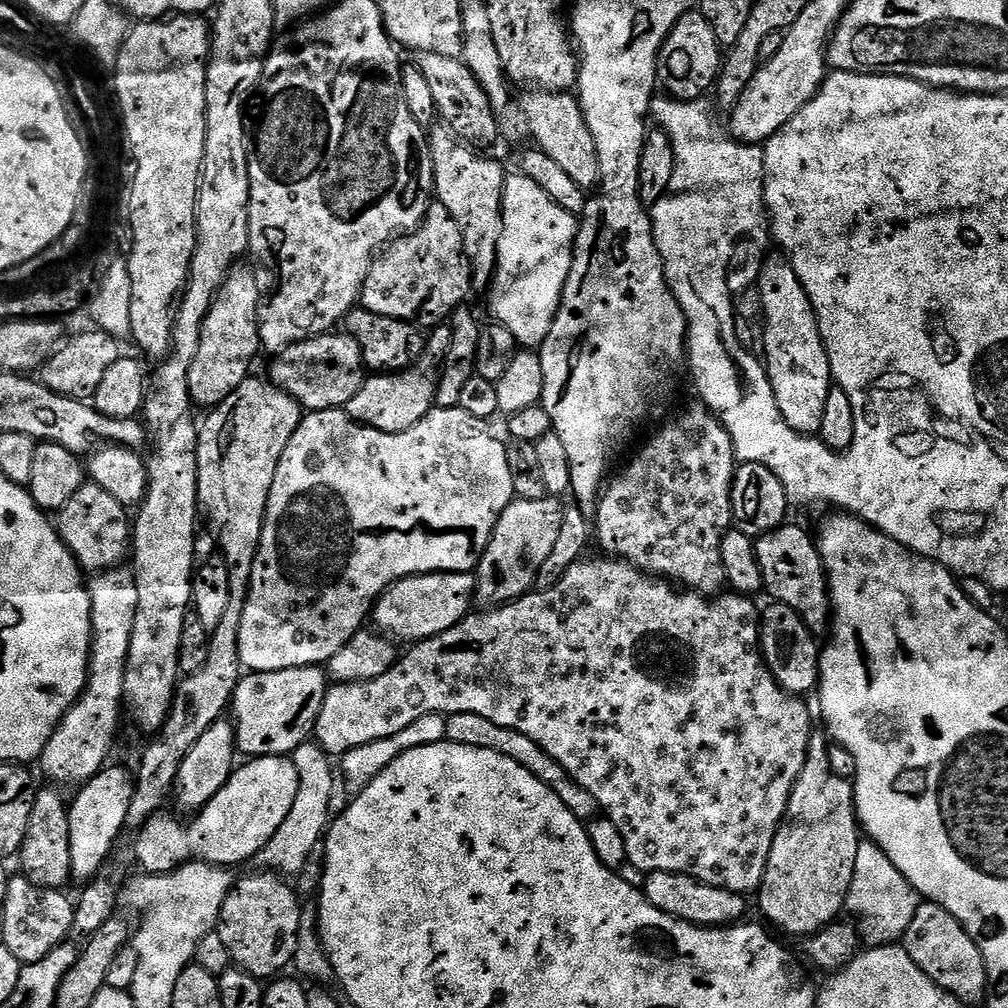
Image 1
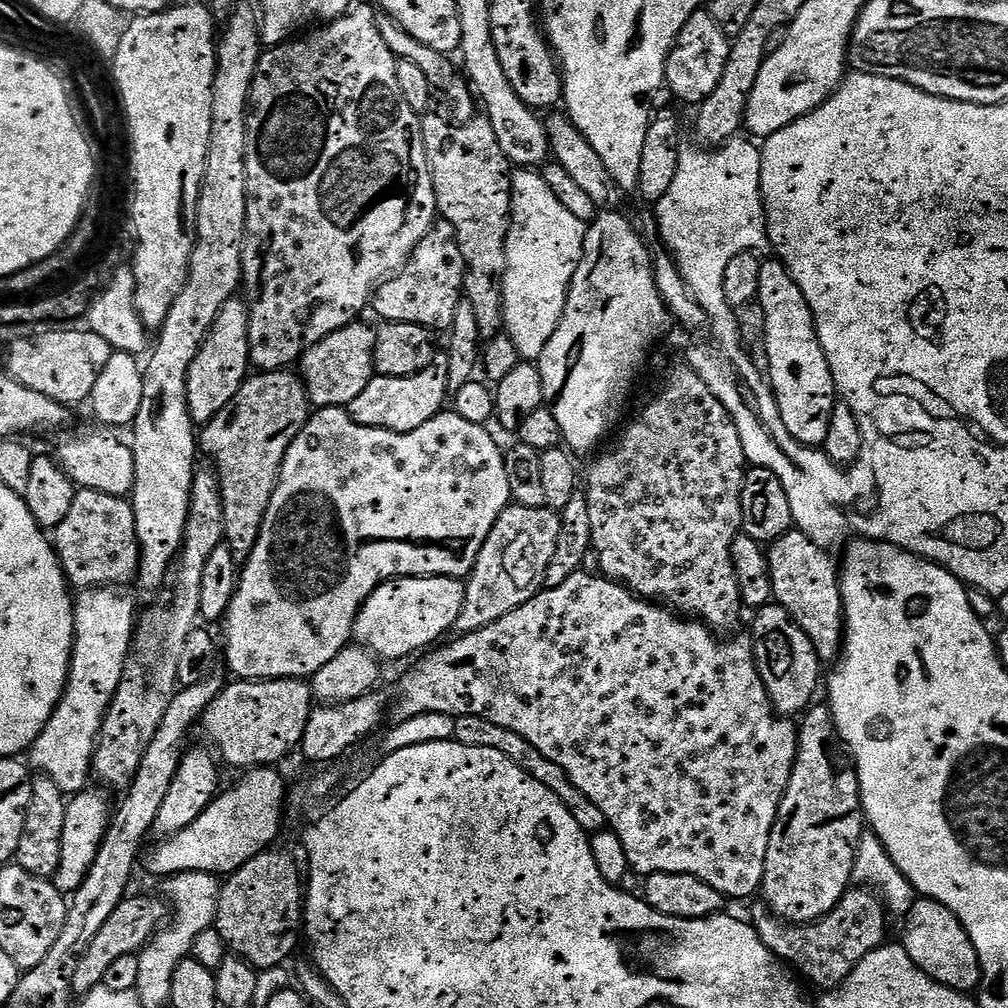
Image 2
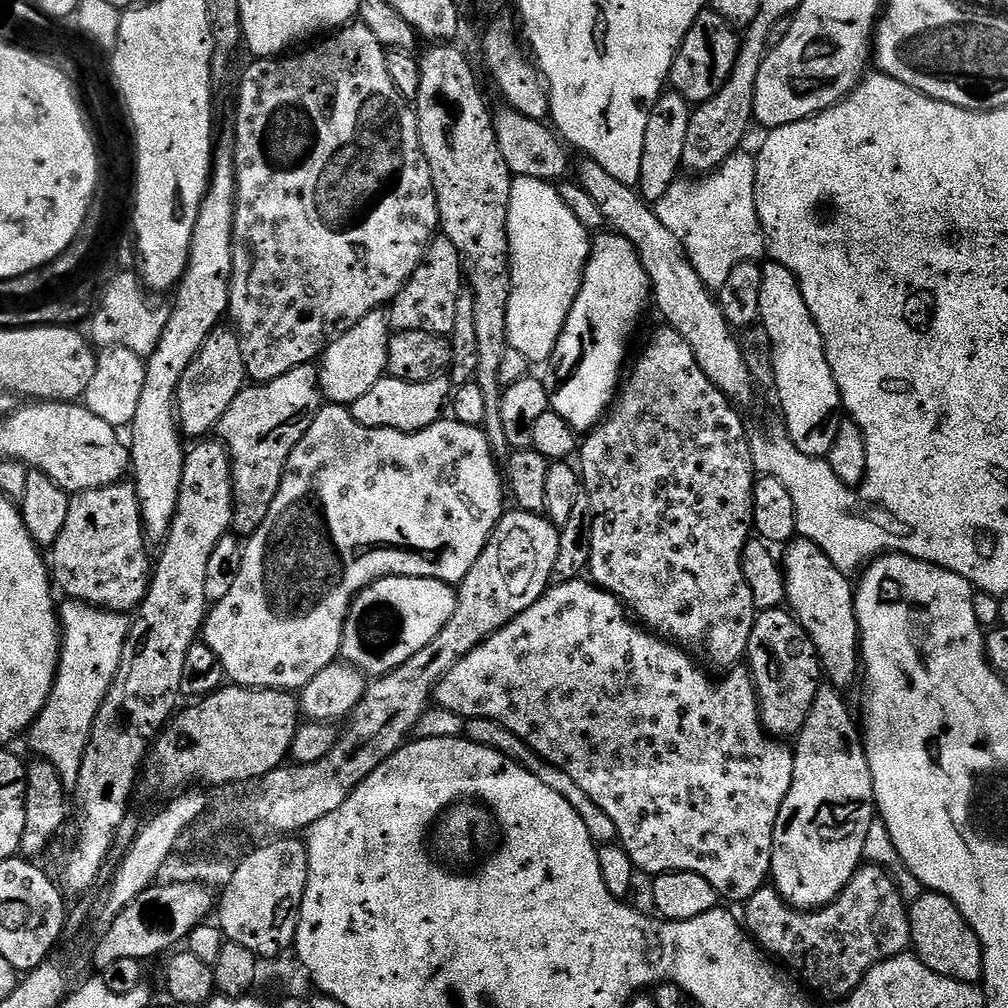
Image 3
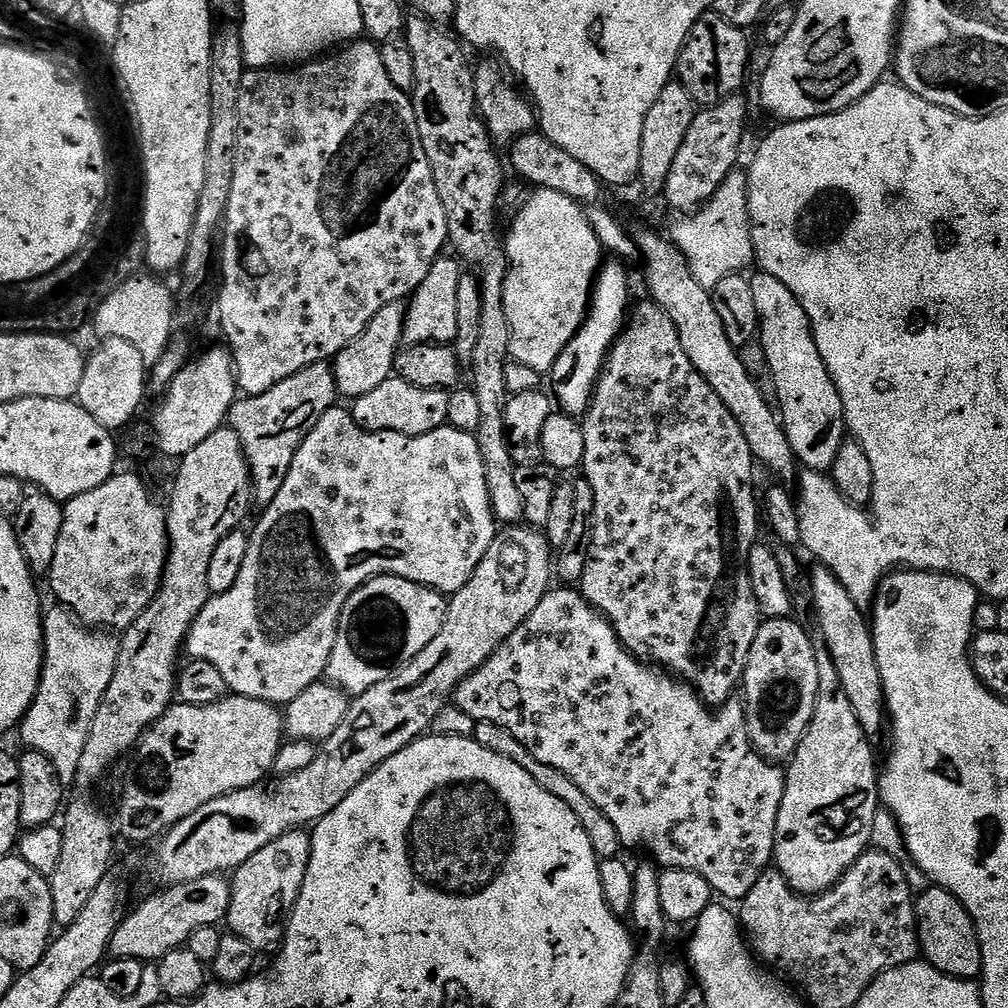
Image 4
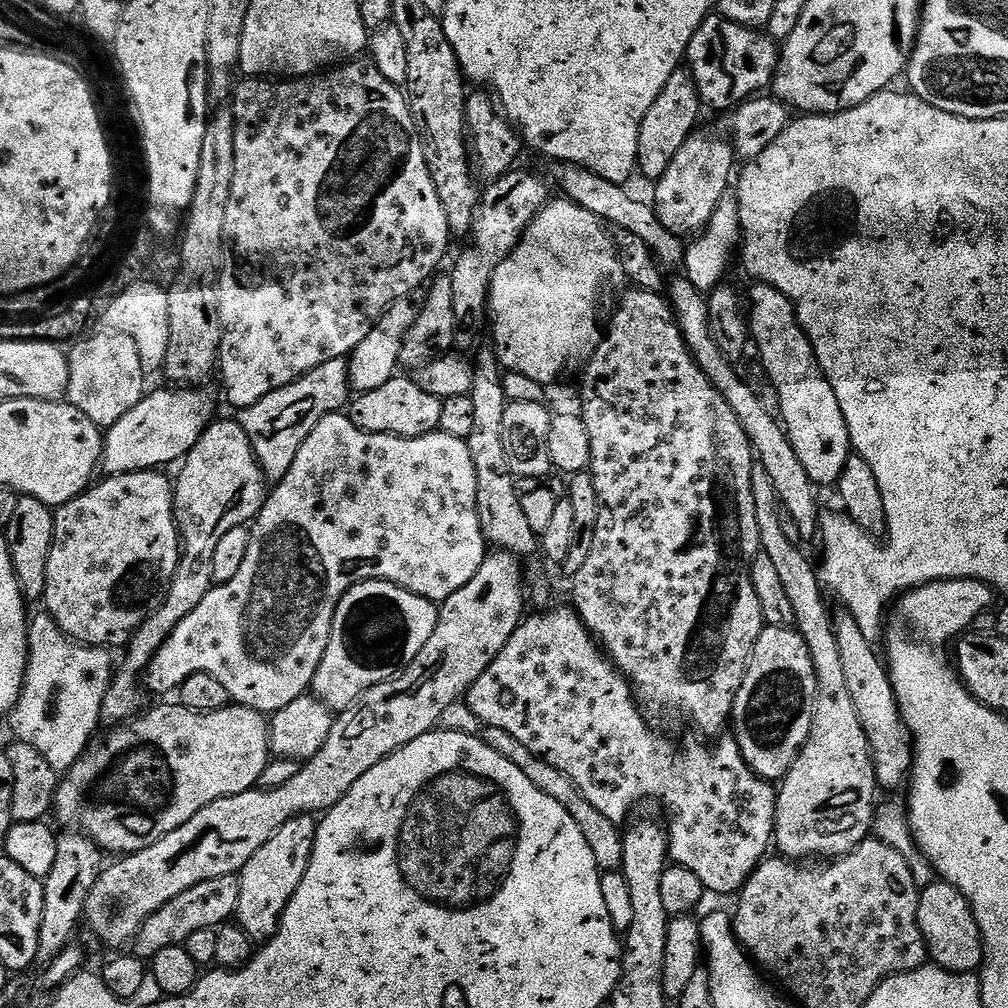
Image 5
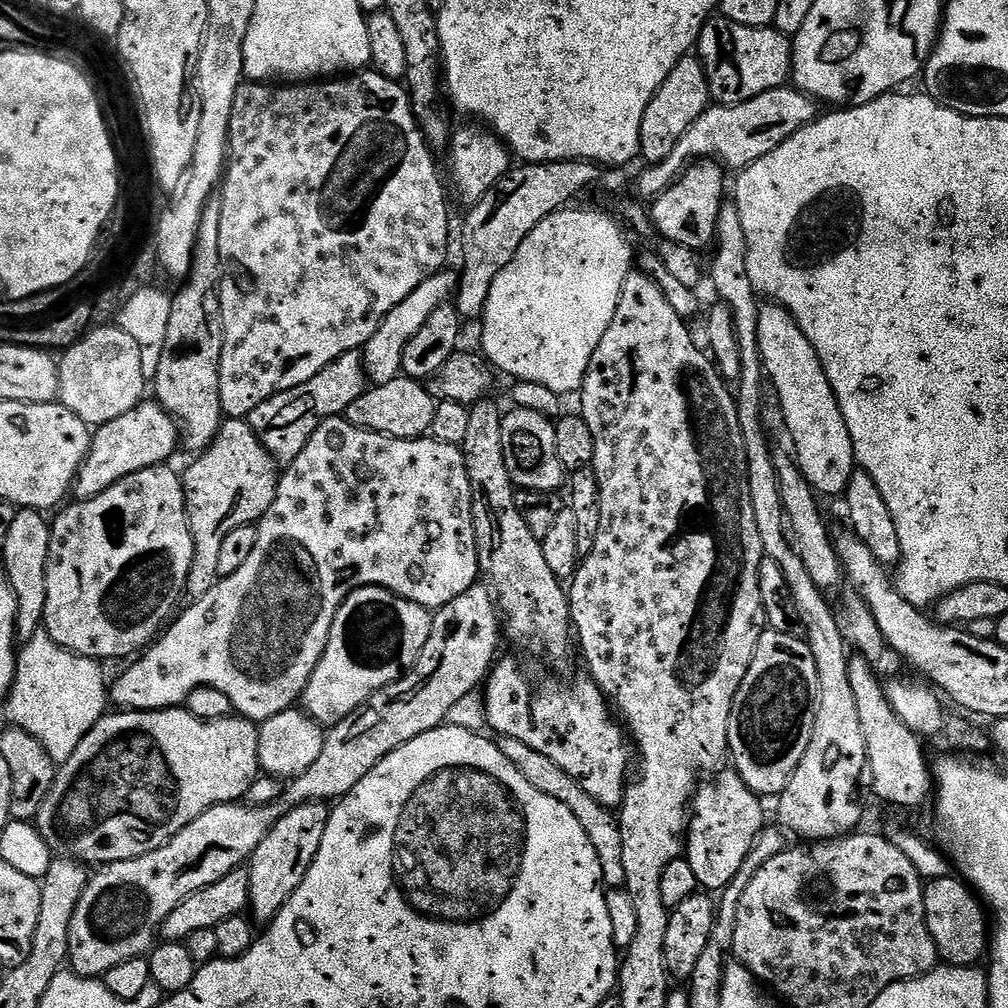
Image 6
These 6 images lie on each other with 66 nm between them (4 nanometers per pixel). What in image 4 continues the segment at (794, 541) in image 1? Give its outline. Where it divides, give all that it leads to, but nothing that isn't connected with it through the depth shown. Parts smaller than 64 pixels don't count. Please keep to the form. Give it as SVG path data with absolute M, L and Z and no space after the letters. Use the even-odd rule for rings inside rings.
M816 566L812 572L812 608L816 611L816 624L820 627L822 646L838 670L838 679L850 698L850 706L858 717L858 726L862 726L869 738L876 738L886 728L886 709L884 707L884 687L878 670L878 660L874 654L874 640L869 617L865 609L856 605L854 598L838 582L838 578L828 568Z

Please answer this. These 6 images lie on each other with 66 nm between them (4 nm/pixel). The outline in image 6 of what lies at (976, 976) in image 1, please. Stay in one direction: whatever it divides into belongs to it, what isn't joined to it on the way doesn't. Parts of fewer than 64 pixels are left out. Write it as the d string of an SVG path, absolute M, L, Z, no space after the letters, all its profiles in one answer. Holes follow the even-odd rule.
M950 875L927 881L924 889L924 913L930 938L934 938L934 946L943 963L971 968L985 959L990 948L990 920L985 905L963 879Z

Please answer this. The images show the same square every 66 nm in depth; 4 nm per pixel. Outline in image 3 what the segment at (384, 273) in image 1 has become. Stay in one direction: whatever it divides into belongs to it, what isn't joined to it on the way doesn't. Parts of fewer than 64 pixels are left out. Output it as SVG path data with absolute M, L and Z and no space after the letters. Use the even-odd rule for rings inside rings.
M440 234L428 245L428 253L424 260L414 270L412 277L402 286L400 293L393 297L390 305L390 323L396 332L429 332L435 336L451 337L454 330L454 312L458 310L458 298L462 294L462 285L466 277L460 263L458 250L454 250L454 242L450 242L447 236Z

